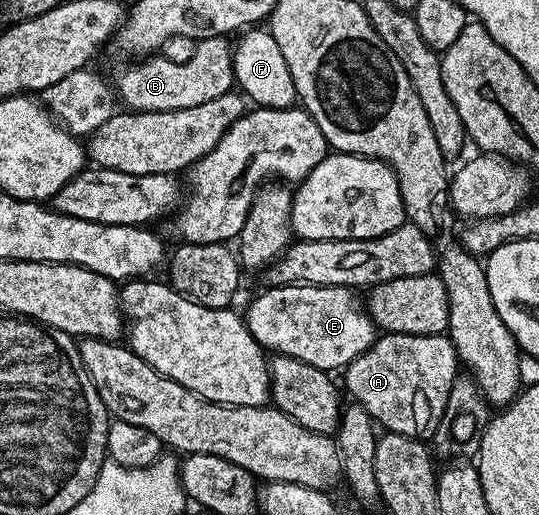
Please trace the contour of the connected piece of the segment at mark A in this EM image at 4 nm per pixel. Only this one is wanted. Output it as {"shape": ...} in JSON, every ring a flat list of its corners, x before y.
{"shape":[[383,333,376,336,374,343,357,359,345,367,347,389,352,393,354,404,365,407,372,421,378,423,386,432,427,439,434,434,441,415,445,411,445,399,453,387,461,362,455,354,455,344,450,336,442,333,433,335,409,335,408,333]]}

